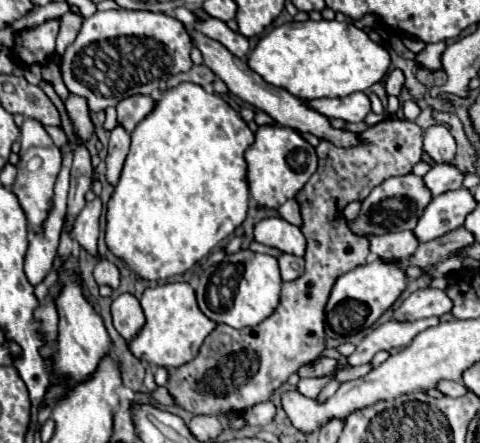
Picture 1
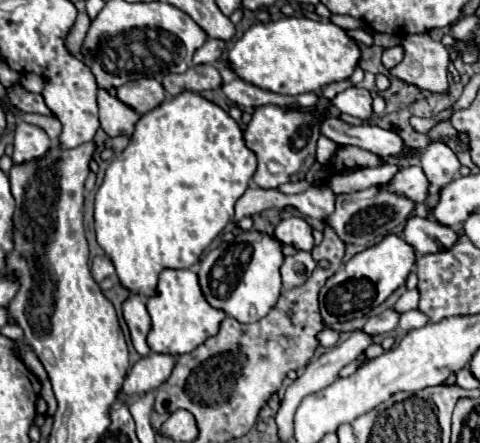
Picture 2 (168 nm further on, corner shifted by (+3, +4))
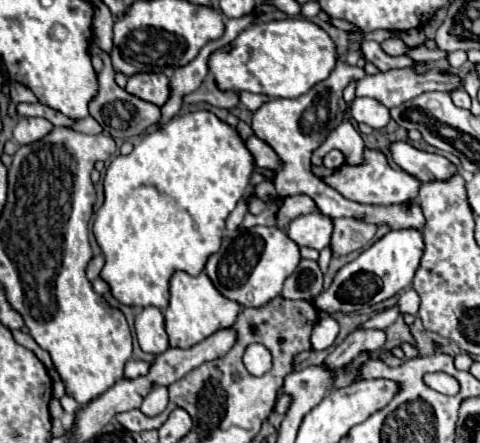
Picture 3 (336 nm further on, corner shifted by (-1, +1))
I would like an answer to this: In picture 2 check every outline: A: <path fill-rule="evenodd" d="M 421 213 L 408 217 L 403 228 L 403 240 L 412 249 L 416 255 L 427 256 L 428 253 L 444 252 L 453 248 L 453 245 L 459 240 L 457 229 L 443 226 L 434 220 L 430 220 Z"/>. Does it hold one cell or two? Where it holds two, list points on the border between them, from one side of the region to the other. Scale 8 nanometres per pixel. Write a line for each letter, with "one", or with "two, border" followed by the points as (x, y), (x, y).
A: one

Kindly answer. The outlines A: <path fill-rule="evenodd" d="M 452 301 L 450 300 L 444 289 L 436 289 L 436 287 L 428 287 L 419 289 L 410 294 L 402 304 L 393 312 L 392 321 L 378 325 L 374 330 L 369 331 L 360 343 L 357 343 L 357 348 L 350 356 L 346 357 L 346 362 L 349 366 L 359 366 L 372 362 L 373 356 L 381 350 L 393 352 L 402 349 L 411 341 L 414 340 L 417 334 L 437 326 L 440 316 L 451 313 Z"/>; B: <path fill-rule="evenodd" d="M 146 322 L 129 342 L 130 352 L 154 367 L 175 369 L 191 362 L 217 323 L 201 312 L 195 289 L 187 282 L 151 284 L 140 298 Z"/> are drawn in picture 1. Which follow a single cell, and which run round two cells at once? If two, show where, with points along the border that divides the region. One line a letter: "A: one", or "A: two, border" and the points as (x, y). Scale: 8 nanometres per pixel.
A: two, border (438, 317), (429, 316), (413, 321), (392, 321)
B: one

